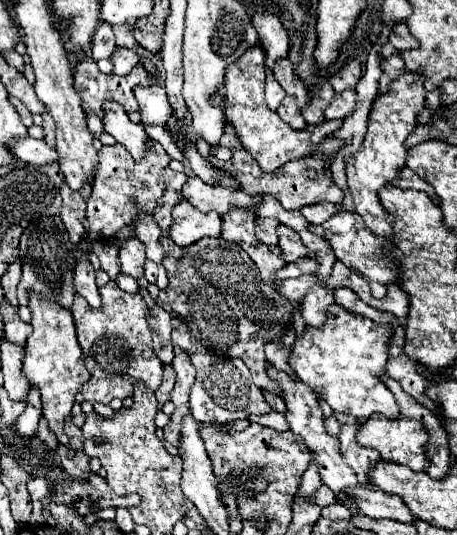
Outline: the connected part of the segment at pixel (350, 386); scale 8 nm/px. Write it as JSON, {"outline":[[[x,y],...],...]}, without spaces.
{"outline":[[[334,303],[328,307],[328,323],[320,331],[308,331],[306,327],[304,337],[292,345],[288,363],[306,385],[322,389],[324,401],[334,411],[348,413],[358,419],[368,419],[374,413],[396,419],[400,417],[398,403],[382,381],[382,375],[386,375],[392,337],[394,327],[390,323],[376,323]]]}

